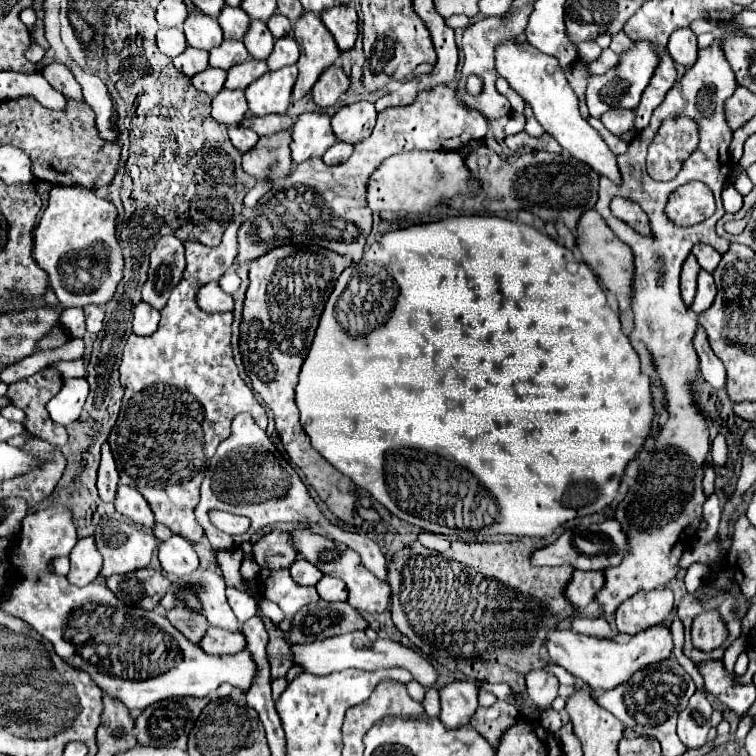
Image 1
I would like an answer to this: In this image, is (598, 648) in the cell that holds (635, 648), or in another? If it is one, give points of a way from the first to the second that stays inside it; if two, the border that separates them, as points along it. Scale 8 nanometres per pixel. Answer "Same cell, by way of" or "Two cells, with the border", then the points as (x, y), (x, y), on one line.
Same cell, by way of (616, 650)

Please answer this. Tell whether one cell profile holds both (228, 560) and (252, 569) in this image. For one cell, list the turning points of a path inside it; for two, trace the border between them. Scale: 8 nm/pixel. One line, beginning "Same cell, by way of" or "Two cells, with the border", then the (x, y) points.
Two cells, with the border (245, 556), (242, 559), (240, 565), (240, 573), (243, 577), (243, 580), (246, 581)

